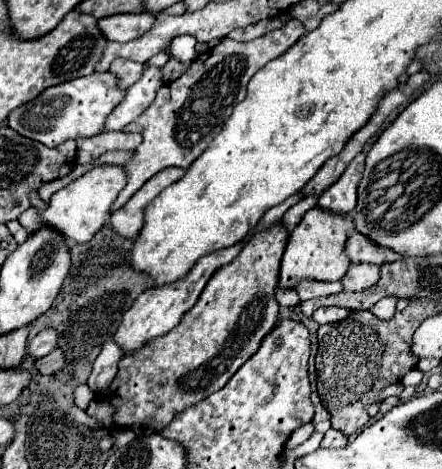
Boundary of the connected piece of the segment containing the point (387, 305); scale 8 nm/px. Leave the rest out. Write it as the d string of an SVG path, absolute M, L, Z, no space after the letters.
M383 297L381 301L377 301L371 311L379 317L379 319L391 319L395 315L395 305L397 305L399 297Z

